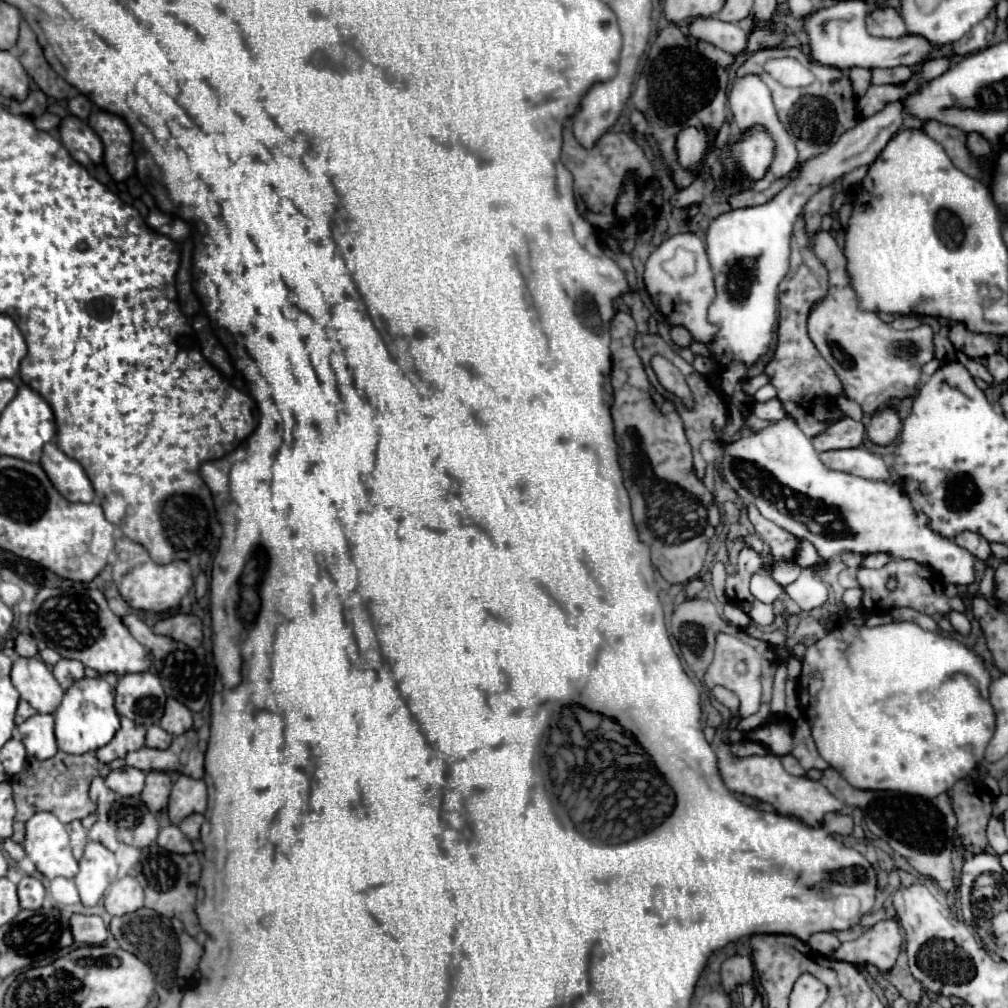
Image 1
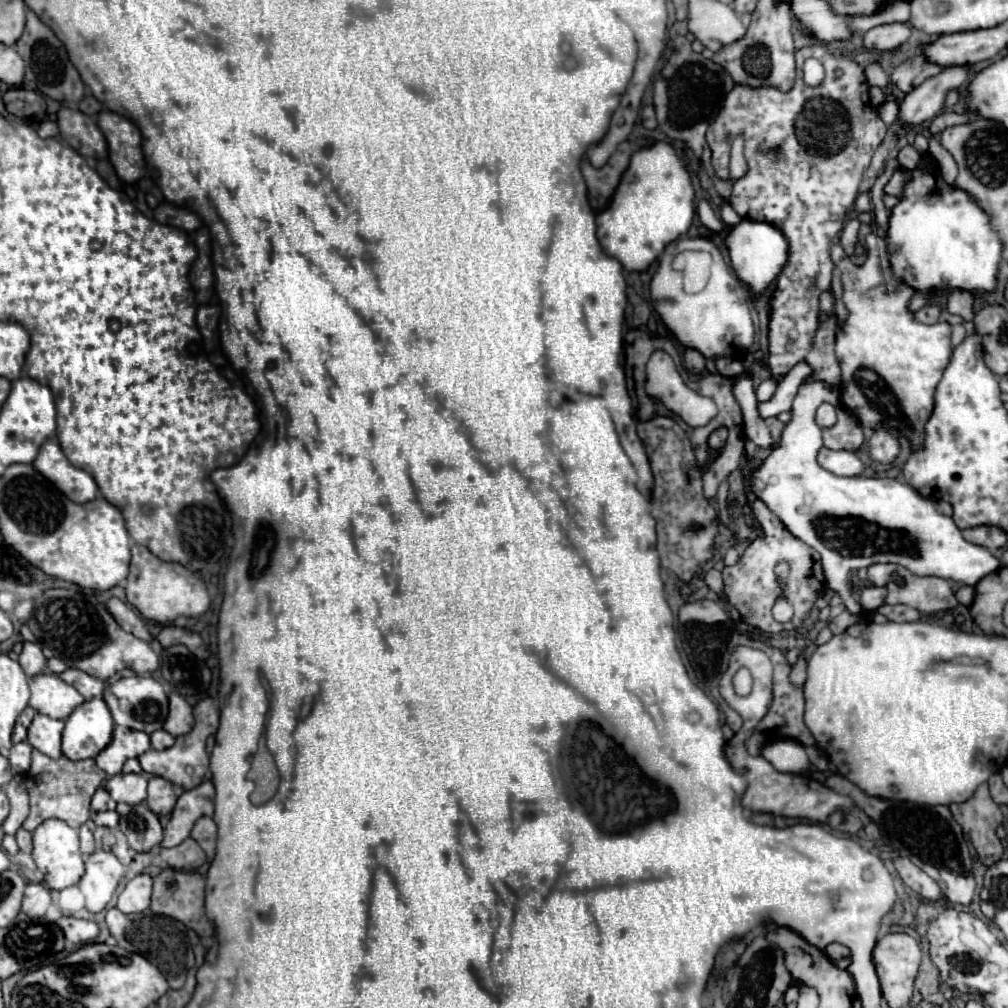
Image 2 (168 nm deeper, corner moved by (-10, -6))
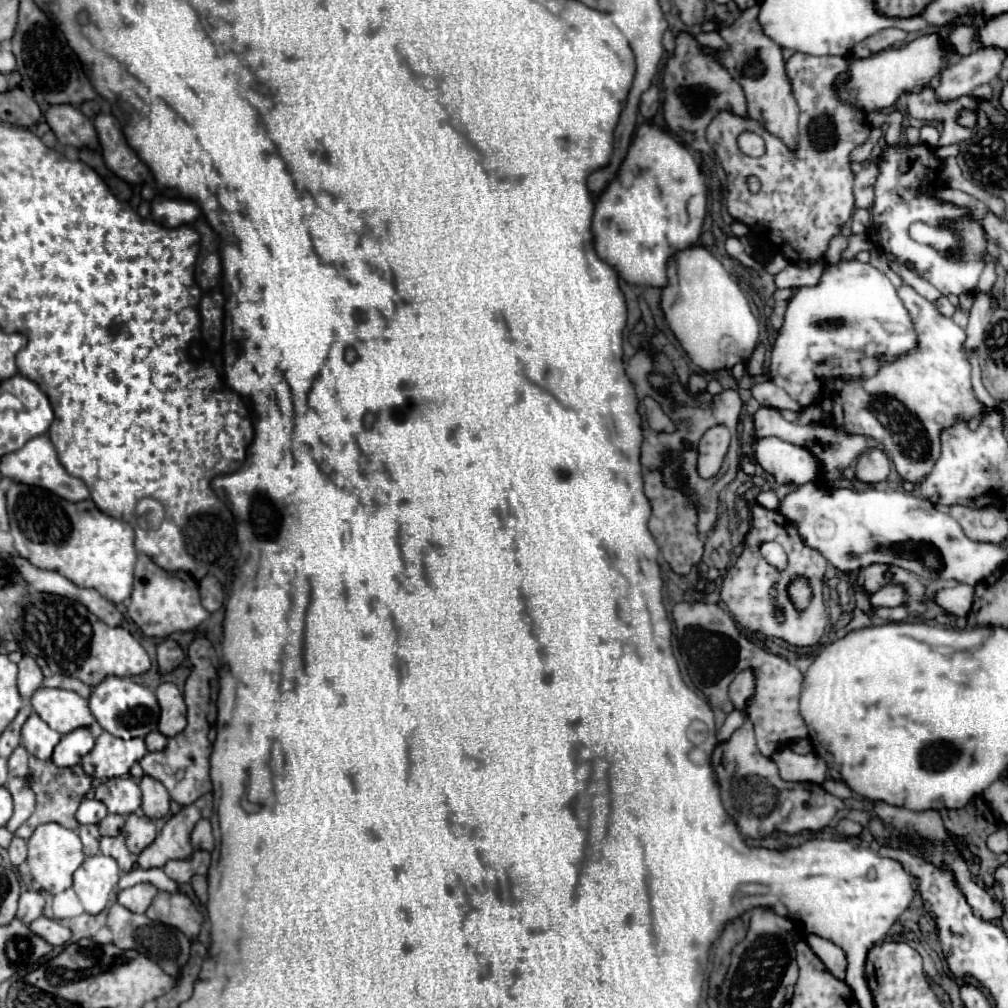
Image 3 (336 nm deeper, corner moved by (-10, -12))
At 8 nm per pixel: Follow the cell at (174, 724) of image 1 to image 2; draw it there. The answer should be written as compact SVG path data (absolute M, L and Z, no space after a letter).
M170 694L170 714L166 718L164 730L172 736L188 734L194 728L194 714L190 704L180 694Z

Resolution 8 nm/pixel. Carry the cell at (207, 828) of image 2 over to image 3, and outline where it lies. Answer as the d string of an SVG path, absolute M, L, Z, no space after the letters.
M200 820L192 832L192 846L194 848L214 848L214 836L210 820Z

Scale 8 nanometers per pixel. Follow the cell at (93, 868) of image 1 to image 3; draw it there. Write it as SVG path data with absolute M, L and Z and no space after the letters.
M96 854L90 856L74 872L74 890L88 914L100 914L108 904L110 892L120 880L120 868L114 858Z

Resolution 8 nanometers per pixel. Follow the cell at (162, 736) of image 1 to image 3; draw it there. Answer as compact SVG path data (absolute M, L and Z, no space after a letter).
M150 732L150 734L144 738L144 742L146 742L146 748L148 748L150 752L156 752L156 750L164 750L164 748L166 748L166 736L160 734L160 732Z

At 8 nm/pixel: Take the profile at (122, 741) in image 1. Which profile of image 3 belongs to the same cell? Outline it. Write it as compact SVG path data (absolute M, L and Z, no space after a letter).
M102 732L96 738L94 750L90 750L86 758L82 758L80 766L84 768L86 774L94 776L96 780L118 778L118 776L126 776L130 766L138 762L146 752L148 750L142 738L122 740Z

